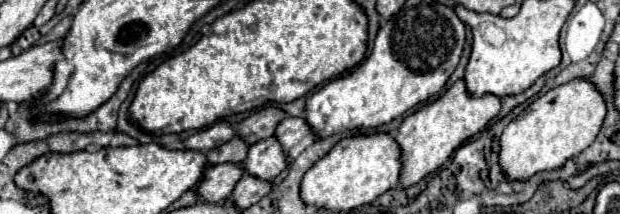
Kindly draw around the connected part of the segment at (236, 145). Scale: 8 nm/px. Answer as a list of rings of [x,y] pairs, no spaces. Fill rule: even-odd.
[[[234,137],[232,141],[212,149],[206,153],[206,161],[210,165],[220,165],[220,163],[240,163],[244,161],[244,153],[248,153],[248,145],[244,145],[244,141],[240,141],[240,137]]]

